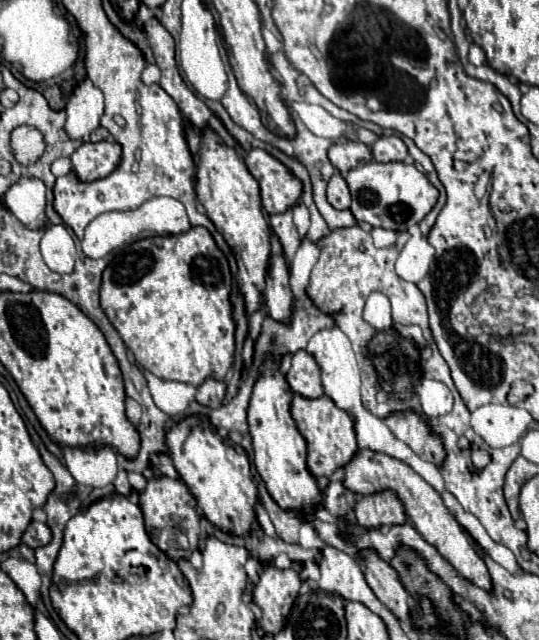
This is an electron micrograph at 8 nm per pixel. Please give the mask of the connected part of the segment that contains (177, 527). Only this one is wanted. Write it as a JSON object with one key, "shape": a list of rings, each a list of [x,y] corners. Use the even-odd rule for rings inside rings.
{"shape":[[[159,477],[149,479],[147,487],[139,495],[139,509],[145,517],[145,529],[151,537],[151,541],[165,551],[171,559],[189,559],[193,549],[199,545],[199,513],[197,513],[197,501],[189,493],[189,487],[181,479],[171,477]]]}

